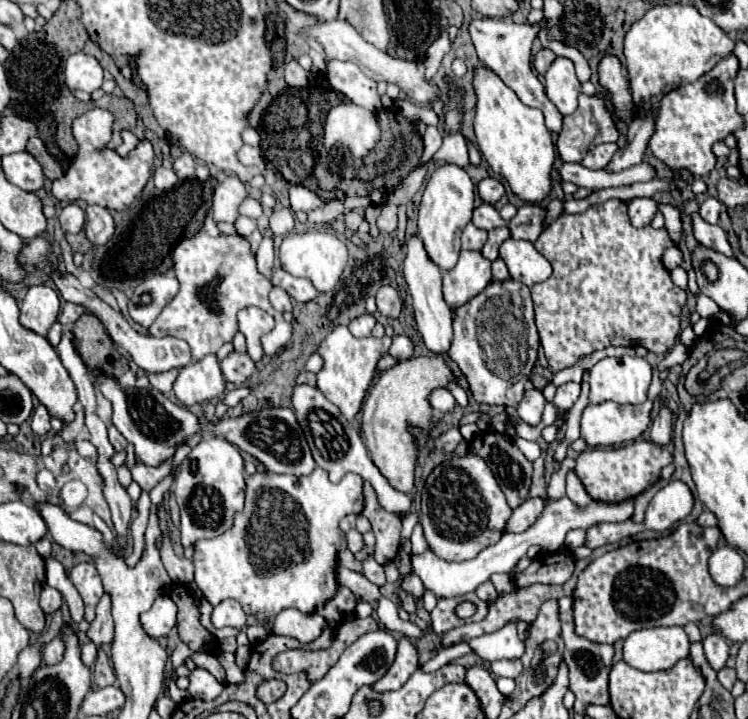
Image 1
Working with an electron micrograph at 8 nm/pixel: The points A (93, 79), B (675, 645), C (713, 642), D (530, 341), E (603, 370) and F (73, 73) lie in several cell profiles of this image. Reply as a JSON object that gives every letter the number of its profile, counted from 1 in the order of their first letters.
{"A":1,"B":2,"C":3,"D":4,"E":5,"F":1}

